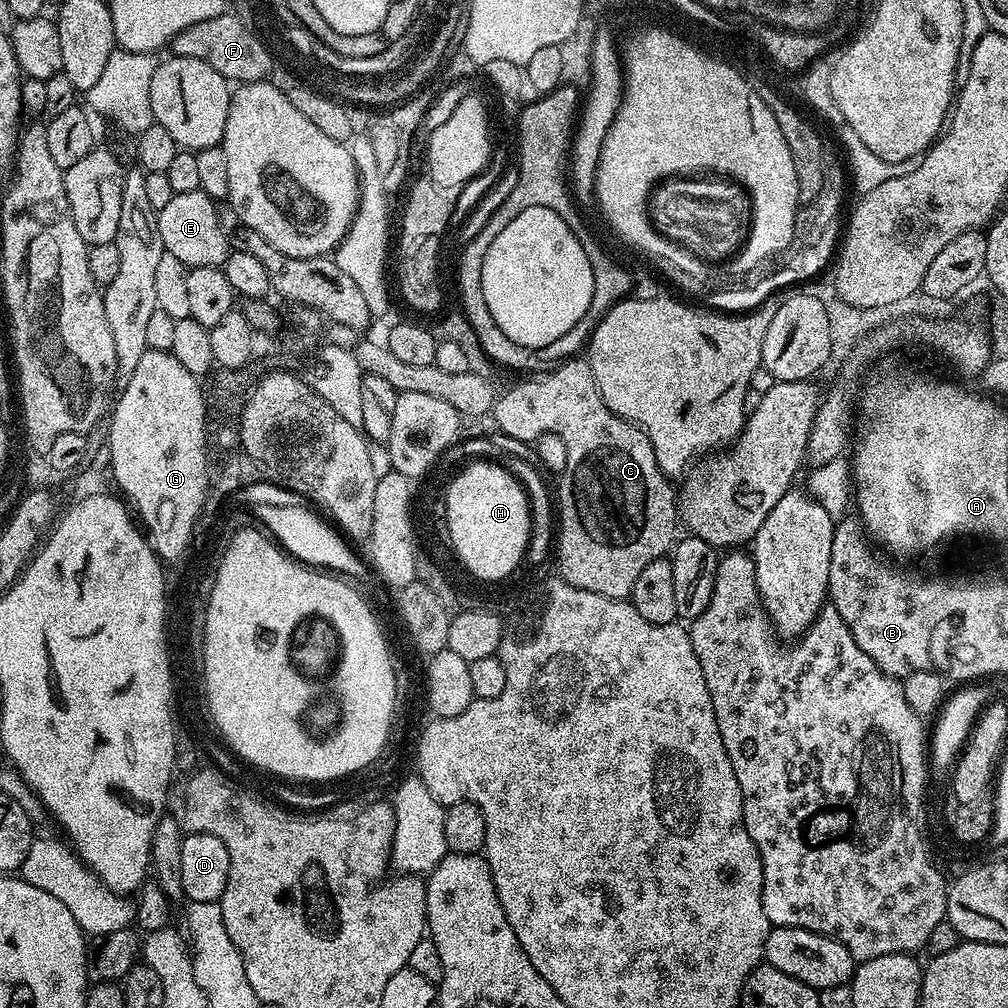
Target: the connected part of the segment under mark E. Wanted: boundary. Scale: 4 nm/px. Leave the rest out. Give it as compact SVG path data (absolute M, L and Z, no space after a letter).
M205 192L190 194L173 194L167 206L162 206L156 212L158 234L164 243L164 250L180 258L185 266L201 268L210 266L218 268L228 260L230 251L230 236L220 225L220 216L216 213L217 201L212 200Z

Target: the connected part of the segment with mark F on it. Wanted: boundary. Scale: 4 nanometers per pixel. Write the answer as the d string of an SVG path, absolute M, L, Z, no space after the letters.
M222 19L209 21L207 25L186 26L171 42L170 52L182 58L198 58L206 66L214 66L230 82L250 84L254 80L263 80L274 64L274 58L266 54L264 46L258 44L244 28L234 20Z

